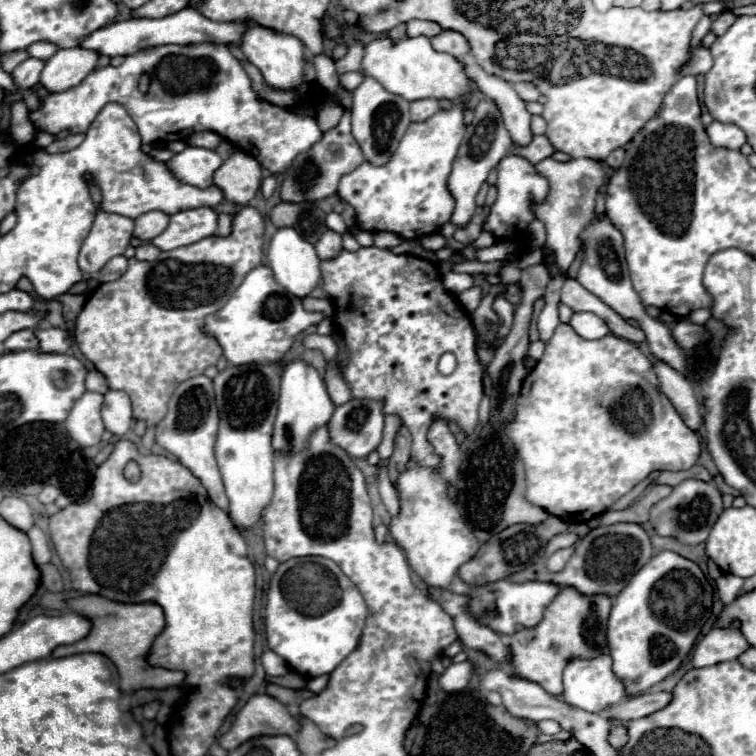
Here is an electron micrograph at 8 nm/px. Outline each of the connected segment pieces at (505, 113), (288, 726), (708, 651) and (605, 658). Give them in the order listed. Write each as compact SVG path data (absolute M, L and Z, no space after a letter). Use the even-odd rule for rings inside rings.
M468 62L464 66L464 72L478 84L478 88L484 92L486 98L492 98L498 104L506 130L510 132L514 144L520 148L530 144L530 140L534 138L530 130L532 114L526 110L526 102L514 92L512 84L484 72L482 68L478 68L476 62Z
M254 694L236 714L232 728L218 738L218 744L226 750L238 748L238 744L260 734L288 734L298 730L298 718L288 712L288 706L268 694Z
M734 620L726 628L712 628L694 648L692 666L706 668L720 662L736 660L742 652L746 652L750 644L740 632L740 622Z
M608 654L590 658L590 660L570 660L564 668L564 694L562 700L568 706L586 710L586 712L602 712L610 704L618 704L624 700L624 686L612 674L612 660Z

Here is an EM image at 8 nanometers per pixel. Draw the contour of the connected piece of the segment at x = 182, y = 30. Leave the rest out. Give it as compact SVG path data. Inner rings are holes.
M188 6L182 12L174 12L164 18L130 18L122 22L114 22L90 34L80 46L96 50L106 56L128 56L148 46L164 46L164 44L198 44L198 42L214 42L214 44L240 44L244 26L234 22L212 22L206 20L196 8Z

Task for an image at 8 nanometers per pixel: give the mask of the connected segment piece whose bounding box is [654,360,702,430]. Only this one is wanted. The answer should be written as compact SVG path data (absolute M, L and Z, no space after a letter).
M654 360L654 374L658 376L660 390L674 404L676 412L682 416L686 426L692 430L698 430L702 424L702 410L700 410L702 406L694 392L694 386L686 380L682 372L670 368L670 364L662 360Z

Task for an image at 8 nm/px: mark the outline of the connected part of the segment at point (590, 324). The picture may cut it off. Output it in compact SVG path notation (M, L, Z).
M576 312L570 320L570 326L582 336L582 338L602 338L610 334L606 328L606 322L592 312Z

